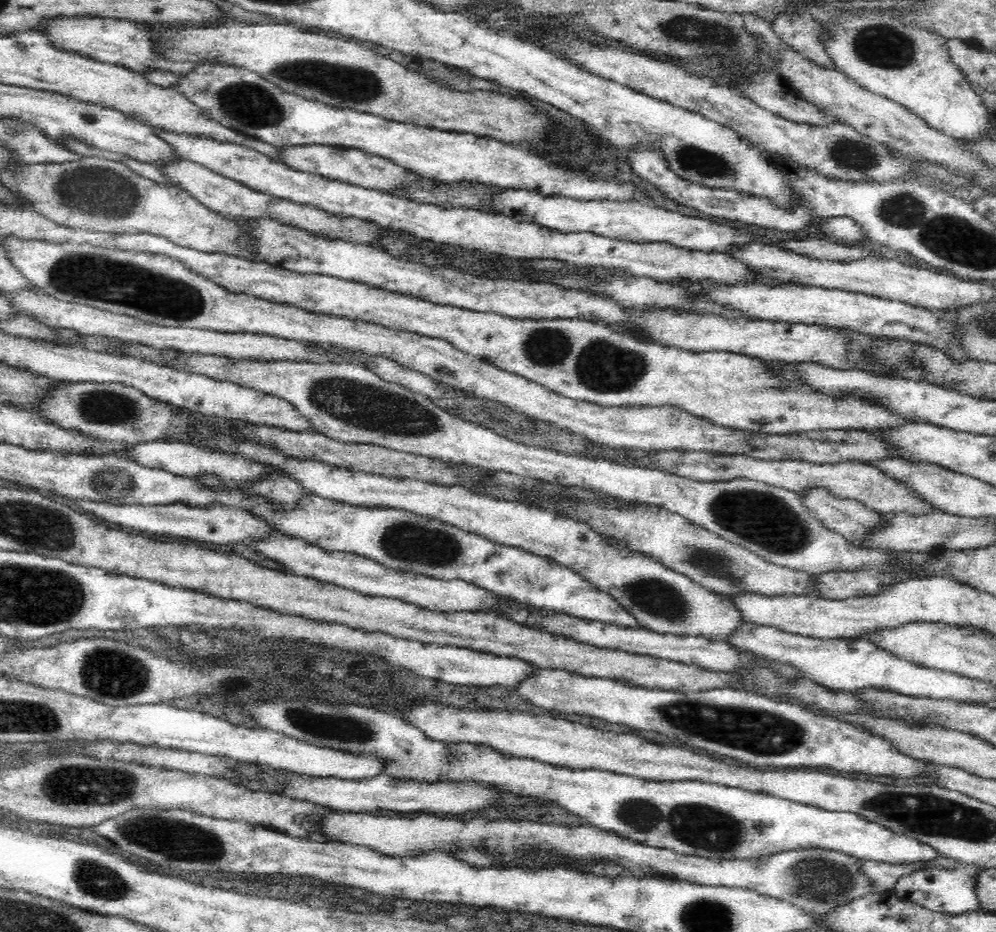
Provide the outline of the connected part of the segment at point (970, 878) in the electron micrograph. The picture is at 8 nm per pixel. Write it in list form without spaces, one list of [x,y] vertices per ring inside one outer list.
[[[962,864],[960,869],[926,868],[903,875],[894,886],[893,893],[903,901],[912,901],[928,910],[952,915],[980,909],[974,890],[978,867]]]

